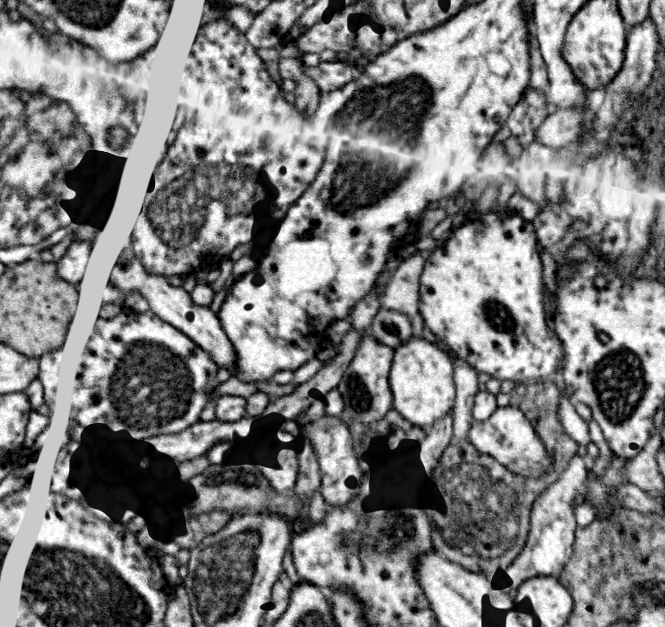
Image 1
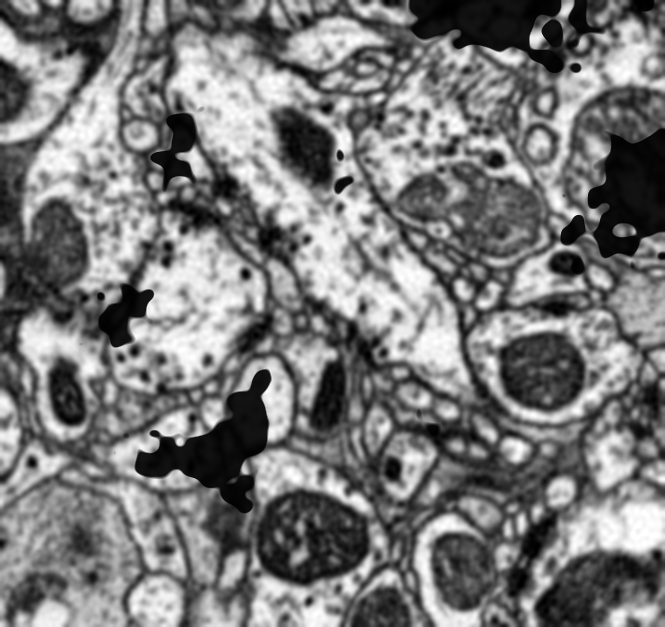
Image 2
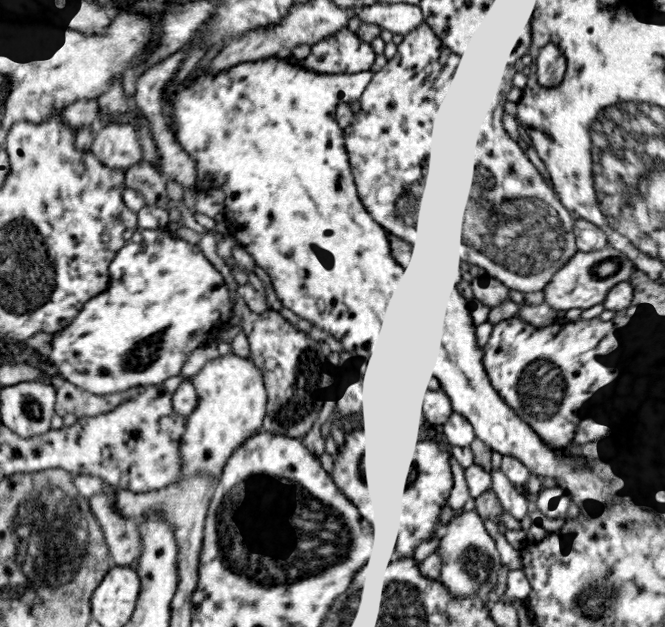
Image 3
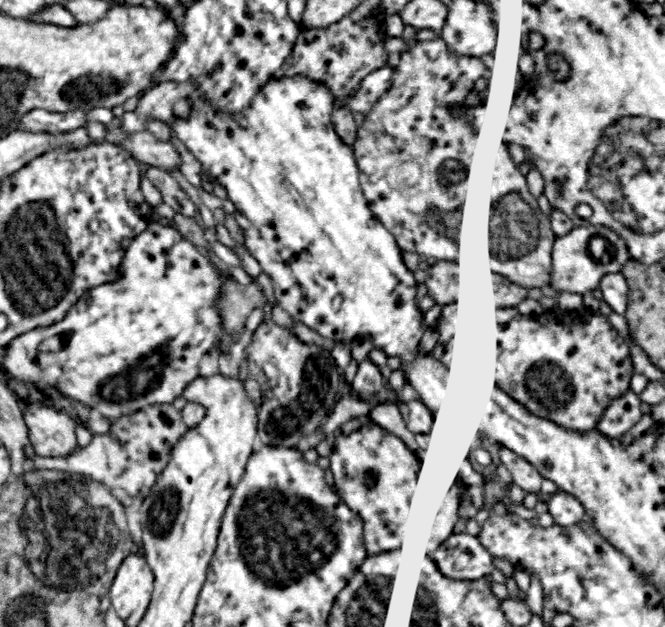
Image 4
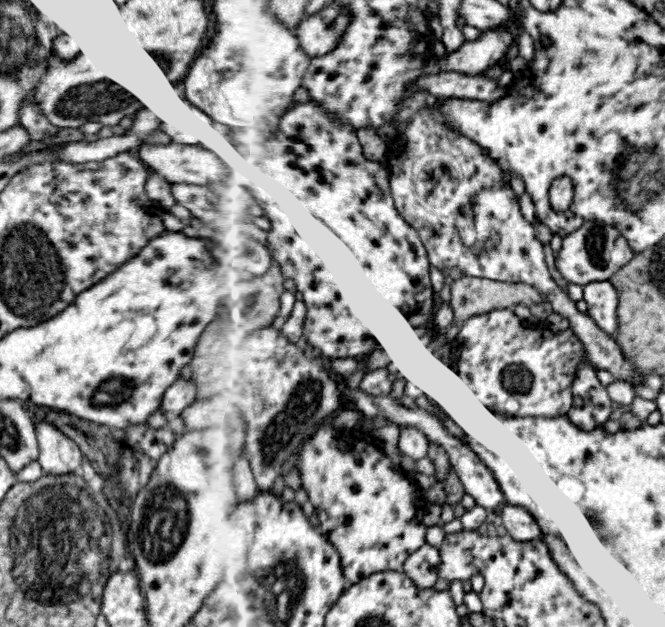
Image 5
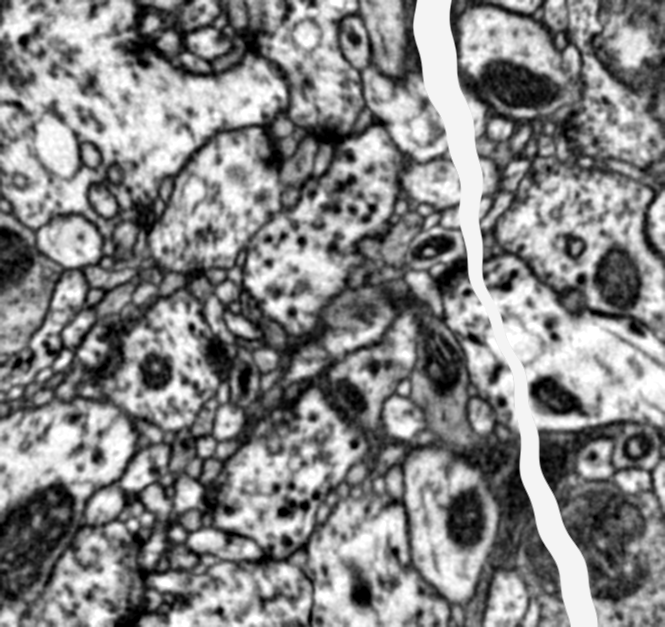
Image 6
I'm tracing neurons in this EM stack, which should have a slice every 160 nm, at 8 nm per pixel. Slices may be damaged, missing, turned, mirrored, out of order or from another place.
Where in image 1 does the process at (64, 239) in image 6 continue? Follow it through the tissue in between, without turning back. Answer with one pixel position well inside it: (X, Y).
(171, 305)

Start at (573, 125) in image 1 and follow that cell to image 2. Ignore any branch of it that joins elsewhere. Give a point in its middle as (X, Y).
(141, 136)

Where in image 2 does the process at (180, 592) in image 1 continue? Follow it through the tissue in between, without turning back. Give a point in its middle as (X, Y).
(502, 625)

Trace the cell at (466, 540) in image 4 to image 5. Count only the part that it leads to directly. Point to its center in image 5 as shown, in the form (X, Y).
(423, 564)

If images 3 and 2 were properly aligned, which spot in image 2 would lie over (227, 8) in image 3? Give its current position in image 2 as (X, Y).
(229, 22)

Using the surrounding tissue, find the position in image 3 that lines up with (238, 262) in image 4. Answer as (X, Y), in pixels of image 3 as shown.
(227, 261)

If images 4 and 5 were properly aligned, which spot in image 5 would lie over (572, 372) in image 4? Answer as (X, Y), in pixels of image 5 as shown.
(551, 374)

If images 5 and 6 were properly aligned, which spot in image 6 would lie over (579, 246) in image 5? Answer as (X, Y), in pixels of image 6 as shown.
(96, 237)

